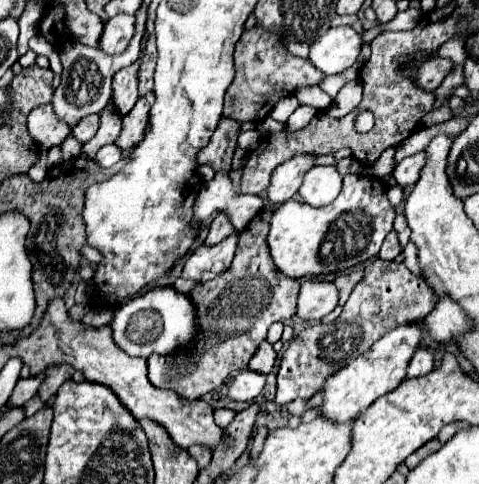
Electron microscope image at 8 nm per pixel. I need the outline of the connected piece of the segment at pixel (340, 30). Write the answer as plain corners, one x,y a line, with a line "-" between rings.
330,27
326,35
312,43
308,59
326,75
342,73
356,63
362,51
362,35
352,27

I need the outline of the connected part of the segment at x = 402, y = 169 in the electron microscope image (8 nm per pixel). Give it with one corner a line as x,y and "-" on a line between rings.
424,151
406,157
404,161
400,161
394,167
394,179
396,179
396,183
402,185
402,187
414,185
418,181
418,177
420,177
420,171
422,171
424,165
426,165
426,153

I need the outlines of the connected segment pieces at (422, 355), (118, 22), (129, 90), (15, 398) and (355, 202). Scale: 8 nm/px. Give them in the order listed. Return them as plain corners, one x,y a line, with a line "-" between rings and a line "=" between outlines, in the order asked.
422,345
422,347
414,353
414,357
412,357
410,365
408,365
408,377
426,375
426,373
432,371
432,367
434,367
434,355
426,349
426,345
=
119,13
110,17
104,23
104,31
100,37
100,49
108,51
108,47
114,47
114,55
124,53
128,47
128,39
134,35
135,17
124,13
=
144,33
142,37
142,45
140,45
140,57
136,63
132,63
130,67
120,69
114,79
112,79
112,89
114,89
114,105
120,113
128,113
136,99
138,99
138,67
142,63
142,57
146,53
146,41
148,41
148,33
=
47,368
34,378
28,377
18,381
7,402
10,408
21,407
36,395
40,384
45,378
46,370
=
346,175
340,195
330,205
316,209
316,207
310,207
308,203
288,199
274,211
274,217
270,221
270,233
268,233
270,255
280,271
296,279
330,273
330,271
344,271
344,269
350,269
352,265
364,263
378,255
384,237
392,231
394,217
396,213
390,207
386,197
386,185
380,179
364,177
364,175

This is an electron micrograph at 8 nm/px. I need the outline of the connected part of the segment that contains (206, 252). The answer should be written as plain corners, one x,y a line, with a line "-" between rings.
232,233
216,245
200,243
194,249
194,253
188,257
182,275
188,279
196,279
196,281
204,283
204,281
214,279
218,273
226,271
234,259
238,235
240,233

